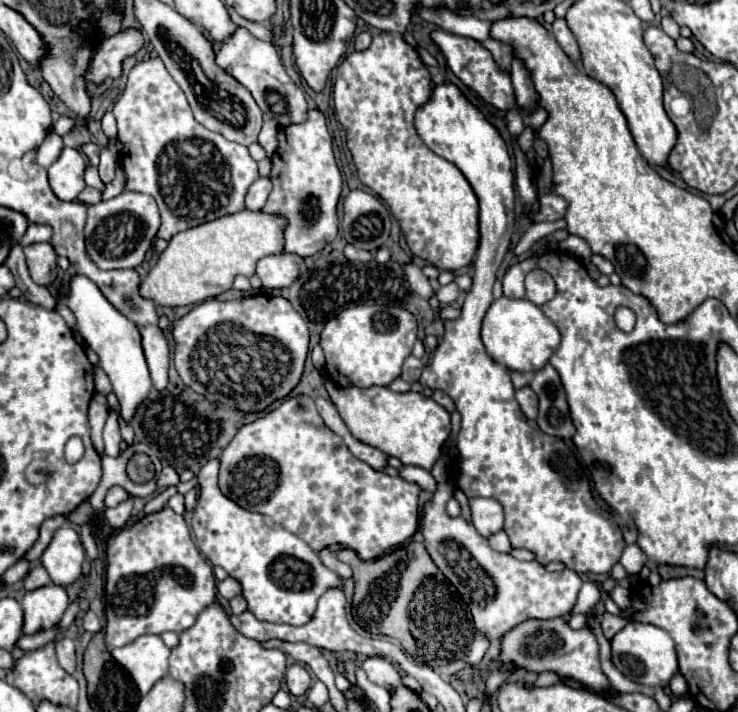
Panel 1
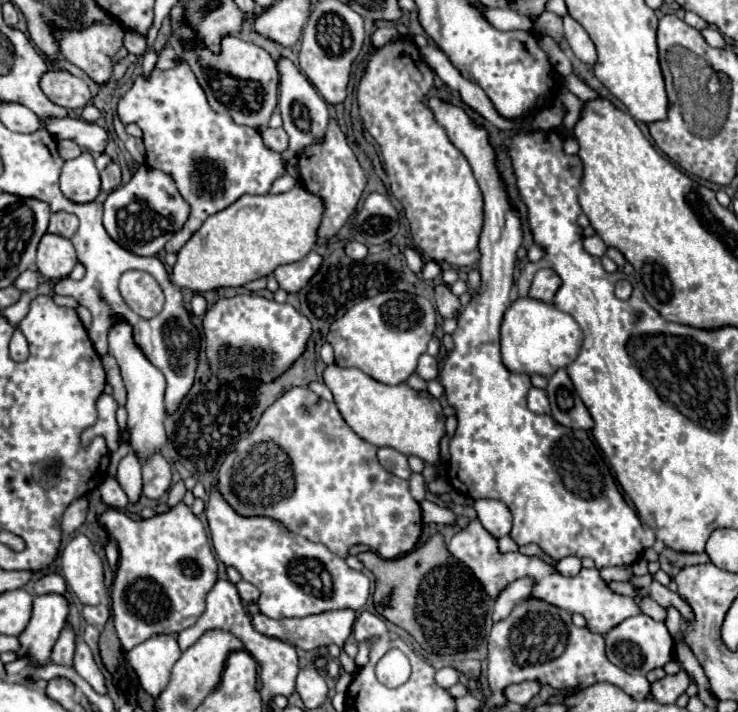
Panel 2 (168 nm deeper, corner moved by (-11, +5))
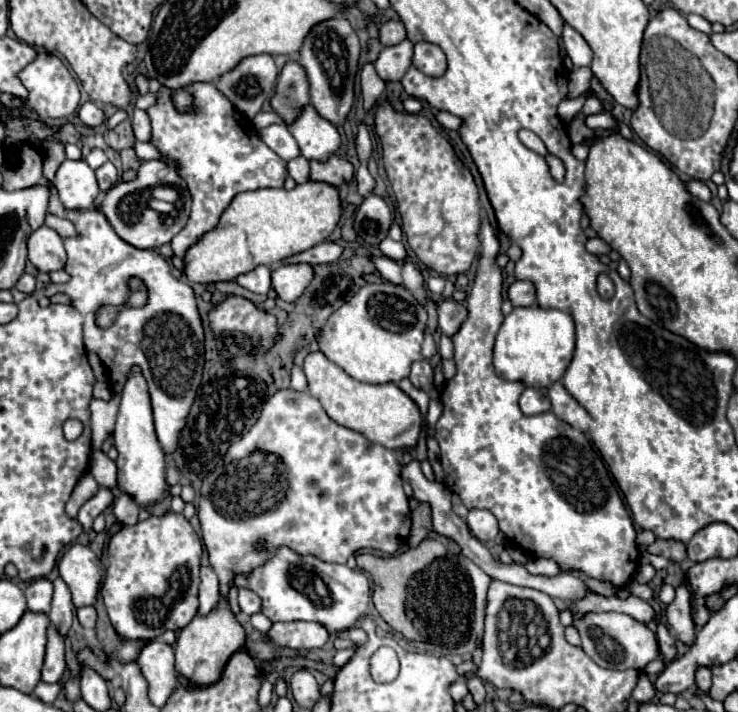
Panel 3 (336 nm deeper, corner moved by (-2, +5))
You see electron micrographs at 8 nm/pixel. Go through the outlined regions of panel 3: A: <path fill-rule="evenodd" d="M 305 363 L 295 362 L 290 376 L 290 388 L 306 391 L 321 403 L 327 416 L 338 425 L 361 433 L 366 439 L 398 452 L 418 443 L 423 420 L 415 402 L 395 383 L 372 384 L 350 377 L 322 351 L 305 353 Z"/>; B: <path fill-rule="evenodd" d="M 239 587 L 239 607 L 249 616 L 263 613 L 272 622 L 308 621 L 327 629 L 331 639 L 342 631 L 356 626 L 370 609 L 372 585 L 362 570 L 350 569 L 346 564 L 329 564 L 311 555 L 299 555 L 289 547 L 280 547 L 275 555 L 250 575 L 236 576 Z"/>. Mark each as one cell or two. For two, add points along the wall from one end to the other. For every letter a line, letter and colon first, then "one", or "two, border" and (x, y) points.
A: two, border (300, 363), (306, 378), (308, 391)
B: two, border (239, 588), (243, 586), (250, 588), (260, 598), (261, 610)

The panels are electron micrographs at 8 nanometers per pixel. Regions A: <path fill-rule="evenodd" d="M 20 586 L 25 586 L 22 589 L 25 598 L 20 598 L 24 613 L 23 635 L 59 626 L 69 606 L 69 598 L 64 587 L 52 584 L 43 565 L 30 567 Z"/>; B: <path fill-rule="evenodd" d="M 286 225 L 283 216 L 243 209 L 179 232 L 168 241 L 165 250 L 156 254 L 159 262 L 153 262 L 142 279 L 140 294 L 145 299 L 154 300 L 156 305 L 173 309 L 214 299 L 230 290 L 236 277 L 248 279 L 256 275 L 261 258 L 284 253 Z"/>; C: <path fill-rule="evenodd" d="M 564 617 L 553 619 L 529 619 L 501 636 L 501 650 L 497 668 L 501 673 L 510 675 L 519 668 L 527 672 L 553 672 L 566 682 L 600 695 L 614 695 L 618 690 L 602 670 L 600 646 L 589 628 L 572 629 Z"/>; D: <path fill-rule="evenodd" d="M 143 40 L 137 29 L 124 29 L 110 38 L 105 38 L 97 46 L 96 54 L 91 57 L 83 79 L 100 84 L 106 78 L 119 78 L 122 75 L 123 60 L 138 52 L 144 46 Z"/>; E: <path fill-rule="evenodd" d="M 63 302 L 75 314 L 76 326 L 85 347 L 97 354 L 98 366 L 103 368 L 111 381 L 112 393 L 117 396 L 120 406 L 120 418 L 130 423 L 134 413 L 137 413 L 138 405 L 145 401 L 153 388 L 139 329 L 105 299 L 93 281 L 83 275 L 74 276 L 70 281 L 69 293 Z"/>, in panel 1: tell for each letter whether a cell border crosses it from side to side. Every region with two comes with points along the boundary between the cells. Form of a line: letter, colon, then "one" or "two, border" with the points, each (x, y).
A: two, border (51, 583), (37, 588), (23, 592)
B: one
C: one
D: one
E: one

